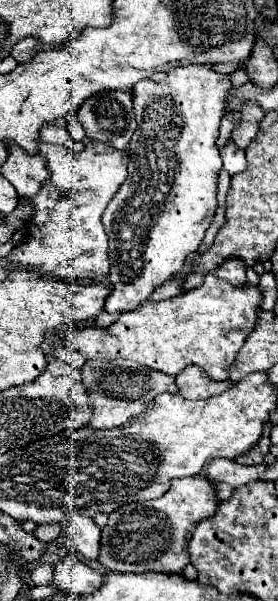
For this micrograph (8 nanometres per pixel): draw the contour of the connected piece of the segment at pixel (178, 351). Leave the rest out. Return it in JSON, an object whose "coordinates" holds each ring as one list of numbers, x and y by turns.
{"coordinates":[[207,274,199,288,123,312,109,328,89,326,71,332,63,338,63,346,69,352,81,352,87,360,123,358,169,376,177,376,183,368,195,364,209,380,227,380,229,366,257,322,259,304,259,288,251,288,249,284,231,288,231,284,219,280,215,274]]}

